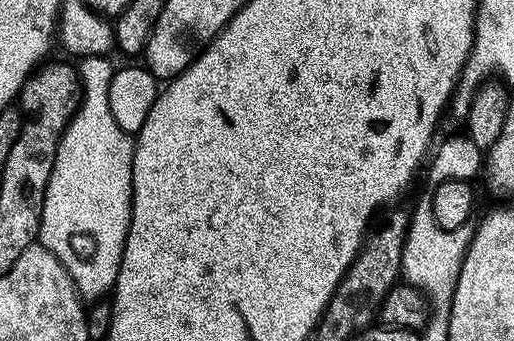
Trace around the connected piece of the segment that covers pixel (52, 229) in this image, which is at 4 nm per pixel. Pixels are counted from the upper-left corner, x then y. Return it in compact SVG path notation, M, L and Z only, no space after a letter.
M108 55L86 56L80 61L80 100L57 147L39 237L43 247L63 262L78 293L89 302L112 293L133 209L134 141L111 118L111 106L107 106L107 90L115 71L109 59Z

